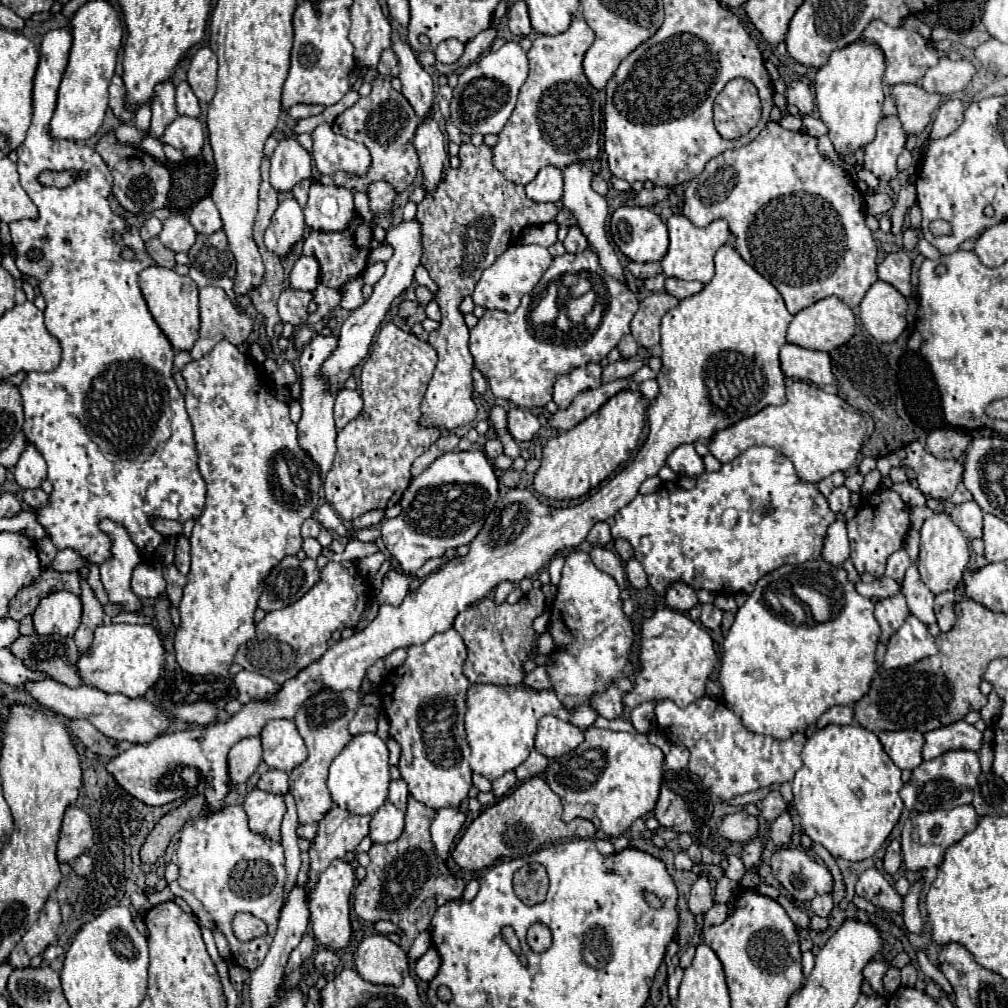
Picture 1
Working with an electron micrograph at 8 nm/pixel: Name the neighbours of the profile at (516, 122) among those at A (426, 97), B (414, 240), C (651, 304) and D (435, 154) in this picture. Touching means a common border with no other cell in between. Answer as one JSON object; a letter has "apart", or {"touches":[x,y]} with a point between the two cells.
{"A":"apart","B":"apart","C":"apart","D":"apart"}

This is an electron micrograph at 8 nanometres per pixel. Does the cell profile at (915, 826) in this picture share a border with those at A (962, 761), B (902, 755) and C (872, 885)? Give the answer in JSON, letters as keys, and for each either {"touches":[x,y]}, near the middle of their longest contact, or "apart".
{"A":{"touches":[941,809]},"B":"apart","C":"apart"}

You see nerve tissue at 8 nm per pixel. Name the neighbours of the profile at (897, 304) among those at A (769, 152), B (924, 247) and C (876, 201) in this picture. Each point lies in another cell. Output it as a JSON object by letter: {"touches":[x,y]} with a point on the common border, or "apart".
{"A":{"touches":[866,291]},"B":"apart","C":"apart"}

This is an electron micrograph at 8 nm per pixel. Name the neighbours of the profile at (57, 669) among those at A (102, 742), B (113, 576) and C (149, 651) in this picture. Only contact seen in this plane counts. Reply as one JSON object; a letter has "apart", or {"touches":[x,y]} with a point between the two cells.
{"A":"apart","B":"apart","C":{"touches":[78,671]}}

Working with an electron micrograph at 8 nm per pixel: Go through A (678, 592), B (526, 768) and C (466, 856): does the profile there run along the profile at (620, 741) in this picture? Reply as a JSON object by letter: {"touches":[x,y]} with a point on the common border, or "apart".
{"A":"apart","B":{"touches":[546,767]},"C":{"touches":[562,808]}}

